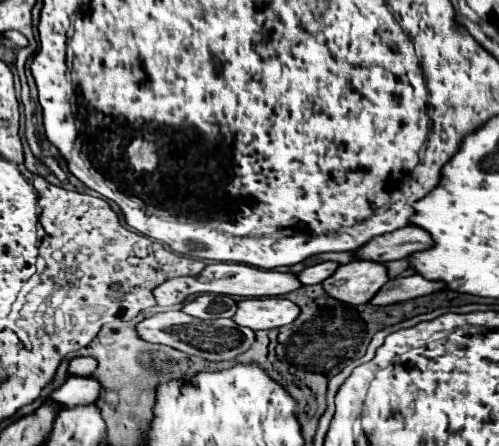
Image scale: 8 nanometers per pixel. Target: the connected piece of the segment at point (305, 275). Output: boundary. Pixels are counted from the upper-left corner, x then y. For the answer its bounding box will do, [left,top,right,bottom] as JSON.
[297,262,339,284]

